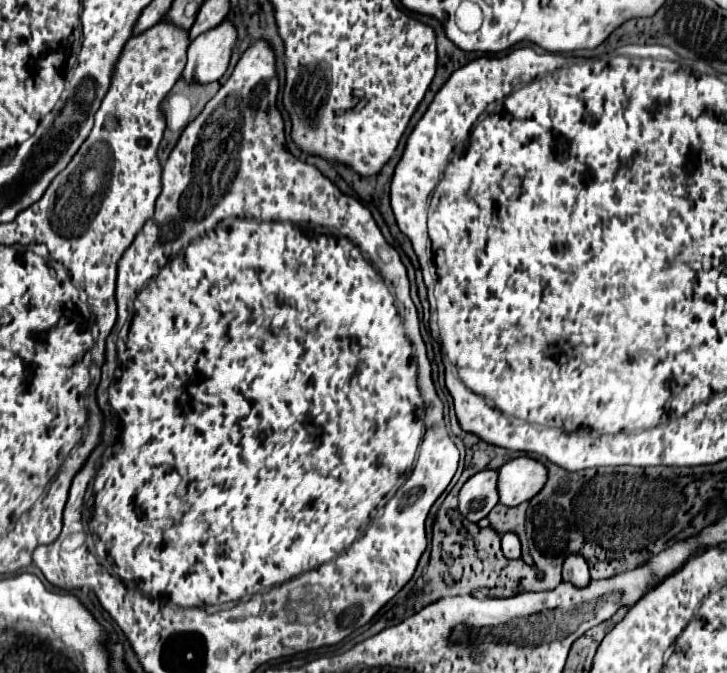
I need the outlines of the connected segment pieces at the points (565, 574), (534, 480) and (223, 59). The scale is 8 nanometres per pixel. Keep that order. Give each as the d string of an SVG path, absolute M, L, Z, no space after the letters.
M580 553L568 555L564 559L562 567L562 581L570 581L576 587L586 587L590 583L590 573L588 573L588 563Z
M530 457L508 461L498 469L498 475L500 503L506 507L516 507L524 501L530 501L534 493L544 487L544 481L548 481L548 469Z
M224 19L218 27L198 35L188 47L188 63L182 77L198 83L218 81L228 69L236 39L238 31L230 19Z

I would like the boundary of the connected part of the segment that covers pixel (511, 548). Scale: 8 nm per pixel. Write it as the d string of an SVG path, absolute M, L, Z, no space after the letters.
M504 533L502 535L502 551L508 559L520 557L520 539L516 533Z

